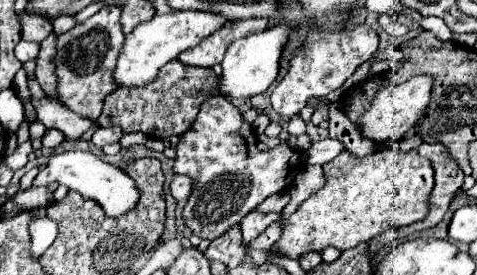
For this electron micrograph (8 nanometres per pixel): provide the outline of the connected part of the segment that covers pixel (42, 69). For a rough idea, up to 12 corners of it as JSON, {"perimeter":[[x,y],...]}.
{"perimeter":[[55,34],[41,42],[35,76],[49,98],[57,98]]}

